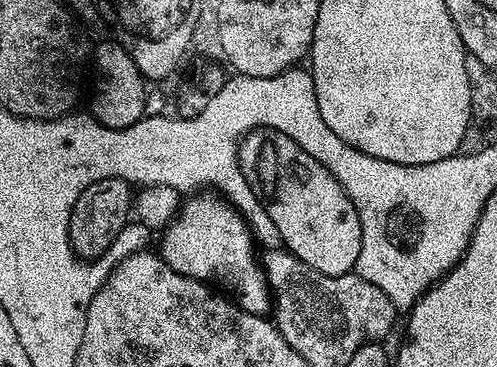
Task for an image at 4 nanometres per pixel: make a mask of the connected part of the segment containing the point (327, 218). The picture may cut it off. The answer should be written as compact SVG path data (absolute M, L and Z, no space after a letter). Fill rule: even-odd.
M274 128L248 132L237 160L248 191L265 207L274 232L288 251L328 276L344 276L356 269L361 245L359 214L340 182L318 160Z

